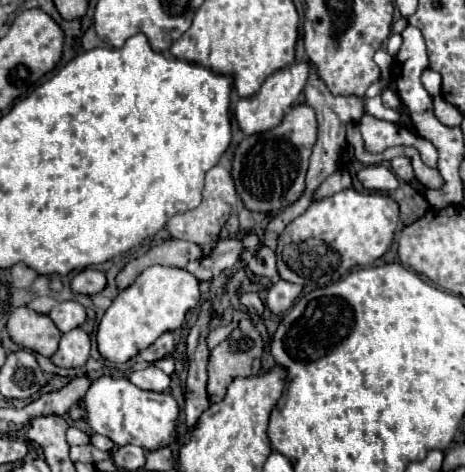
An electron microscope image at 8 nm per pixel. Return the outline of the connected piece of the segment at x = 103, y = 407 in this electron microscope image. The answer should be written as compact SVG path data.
M103 375L95 379L83 397L83 407L87 411L85 423L95 433L107 435L115 445L133 443L143 449L157 449L175 441L175 421L179 415L177 401L167 393L143 391L127 377Z

